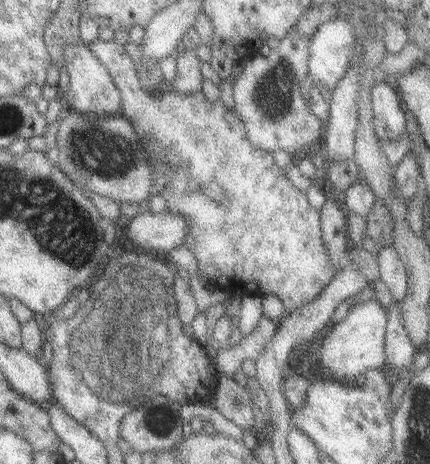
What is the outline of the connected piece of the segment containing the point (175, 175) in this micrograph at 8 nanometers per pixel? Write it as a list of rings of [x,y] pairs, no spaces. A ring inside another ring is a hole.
[[[100,39],[86,45],[100,64],[109,72],[112,84],[116,87],[119,94],[119,116],[124,117],[130,123],[134,134],[140,145],[143,147],[144,155],[147,157],[147,163],[150,165],[152,176],[152,193],[160,195],[165,202],[165,208],[171,214],[177,214],[187,222],[183,246],[186,247],[196,259],[197,268],[206,276],[208,282],[214,285],[216,289],[223,290],[229,297],[244,297],[251,294],[259,295],[268,294],[275,296],[285,308],[286,311],[293,311],[304,303],[310,302],[324,288],[324,285],[332,280],[332,277],[341,270],[338,265],[333,265],[327,257],[326,247],[321,239],[321,228],[319,223],[319,209],[310,207],[306,202],[305,193],[297,190],[290,181],[285,177],[284,169],[276,165],[272,159],[271,153],[258,151],[252,148],[252,145],[246,140],[244,127],[235,111],[226,108],[221,100],[208,102],[205,96],[199,90],[192,94],[178,94],[174,91],[153,93],[143,89],[141,82],[138,80],[138,72],[132,59],[124,51],[124,46],[109,40],[103,42]]]

